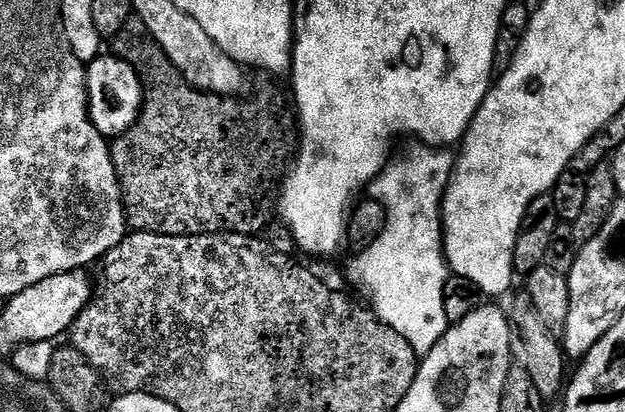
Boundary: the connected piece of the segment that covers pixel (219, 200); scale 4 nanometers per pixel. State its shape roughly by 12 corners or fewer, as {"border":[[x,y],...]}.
{"border":[[135,16],[125,225],[259,235],[298,148],[274,86],[195,90]]}

